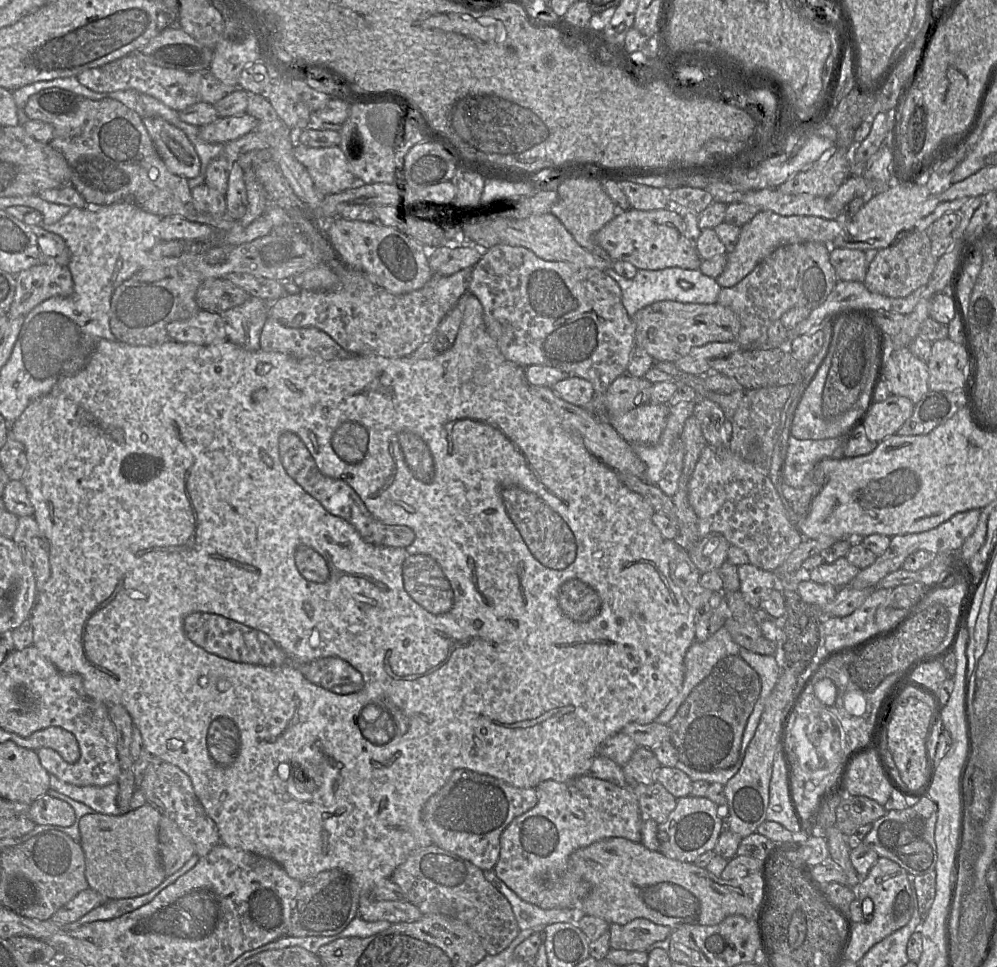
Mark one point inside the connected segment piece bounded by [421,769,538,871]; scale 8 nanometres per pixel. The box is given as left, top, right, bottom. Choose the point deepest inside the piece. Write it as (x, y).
(467, 816)

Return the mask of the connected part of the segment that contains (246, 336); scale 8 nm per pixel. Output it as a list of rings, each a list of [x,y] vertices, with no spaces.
[[[250,296],[242,305],[220,313],[225,322],[228,339],[247,350],[259,350],[260,335],[271,303]]]

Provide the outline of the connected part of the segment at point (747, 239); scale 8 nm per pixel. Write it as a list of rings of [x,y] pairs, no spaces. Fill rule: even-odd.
[[[760,210],[741,227],[738,242],[733,251],[727,252],[726,267],[716,281],[722,288],[733,287],[779,246],[806,242],[819,242],[831,246],[843,231],[845,221],[842,220],[803,215],[782,216],[772,211]]]

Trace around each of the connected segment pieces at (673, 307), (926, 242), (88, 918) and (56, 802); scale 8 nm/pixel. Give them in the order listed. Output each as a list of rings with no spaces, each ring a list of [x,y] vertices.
[[[662,300],[642,308],[633,316],[635,344],[642,347],[655,362],[676,362],[692,348],[711,342],[736,340],[740,322],[727,307],[714,304],[681,303]]]
[[[915,230],[896,244],[878,250],[868,266],[863,283],[872,293],[893,298],[906,297],[928,282],[936,261],[931,254],[930,236],[925,231]]]
[[[163,882],[158,887],[144,895],[133,898],[109,900],[105,902],[103,905],[98,906],[89,911],[87,914],[82,916],[78,920],[78,922],[80,925],[83,925],[85,923],[90,923],[94,921],[110,920],[120,917],[151,902],[155,898],[155,896],[158,895],[162,890]]]
[[[45,794],[30,804],[29,816],[36,825],[69,827],[75,822],[75,812],[66,802]]]

